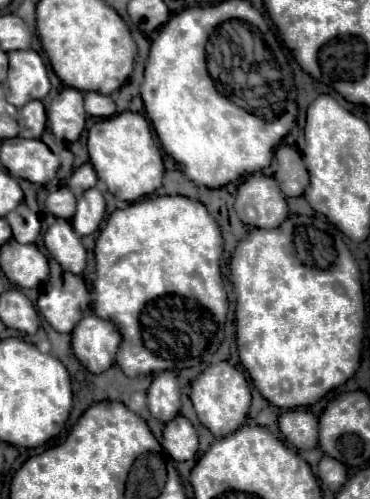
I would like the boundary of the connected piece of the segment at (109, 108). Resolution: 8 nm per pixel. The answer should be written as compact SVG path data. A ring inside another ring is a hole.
M86 92L84 106L90 116L98 116L98 118L110 118L116 112L114 100L110 96L100 94L100 92Z

